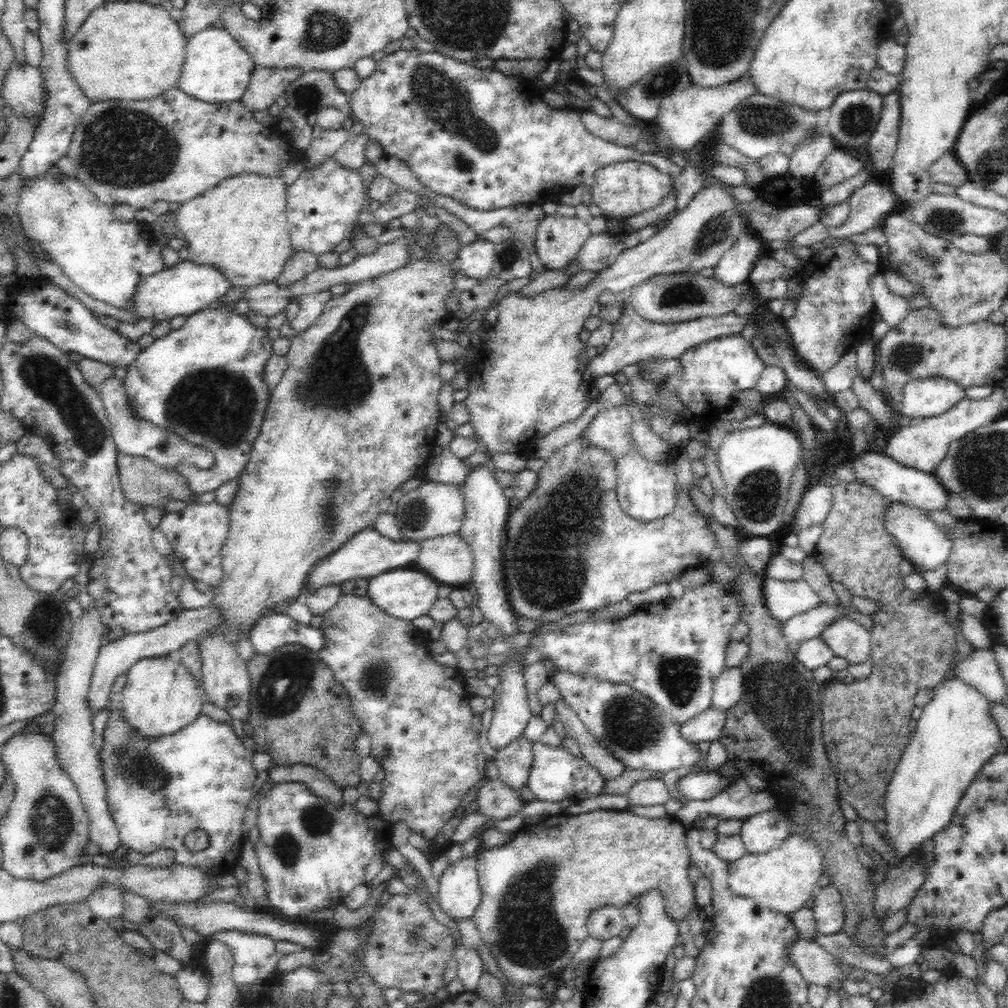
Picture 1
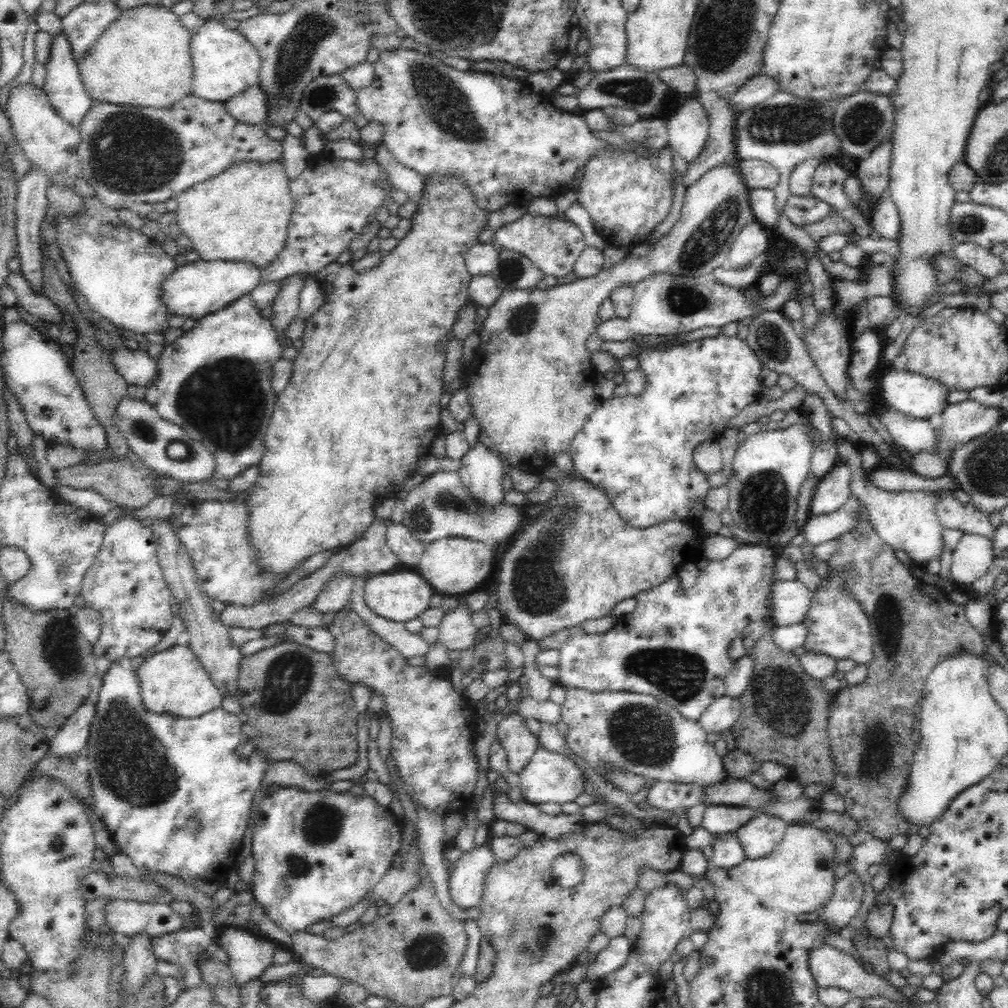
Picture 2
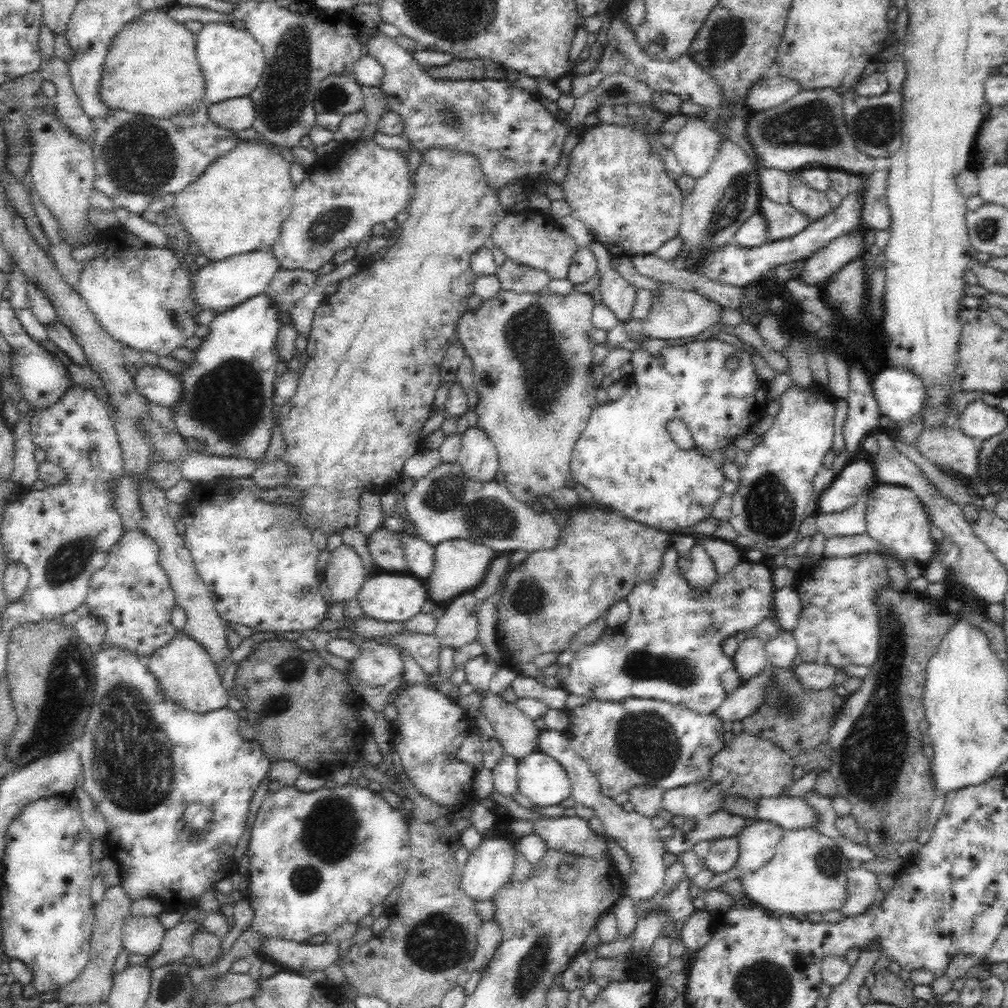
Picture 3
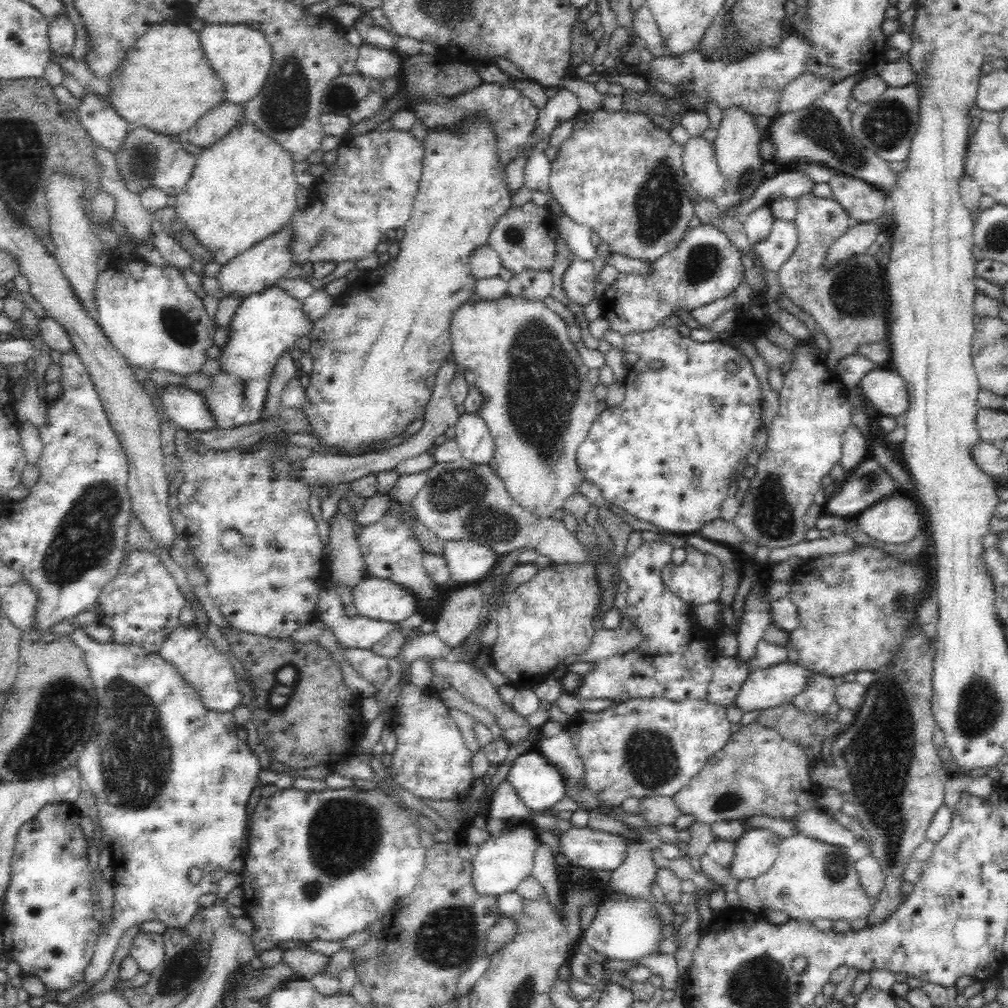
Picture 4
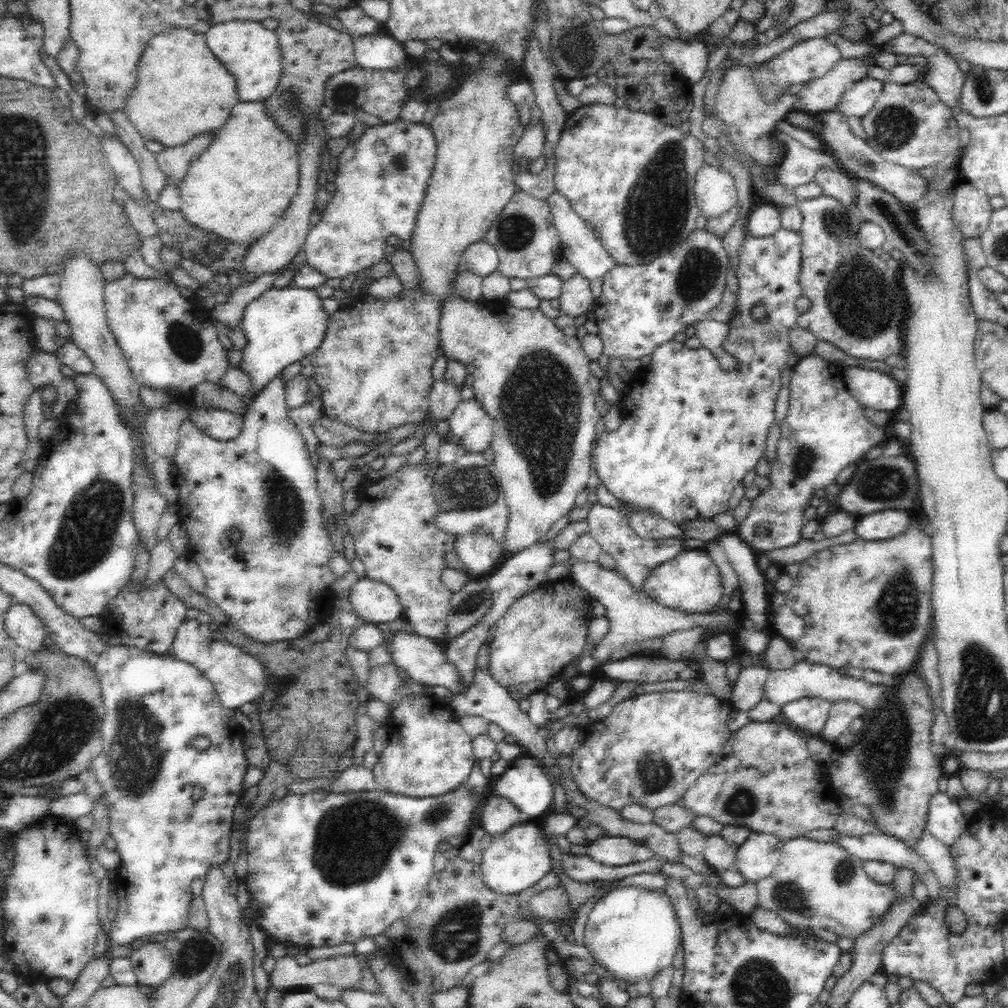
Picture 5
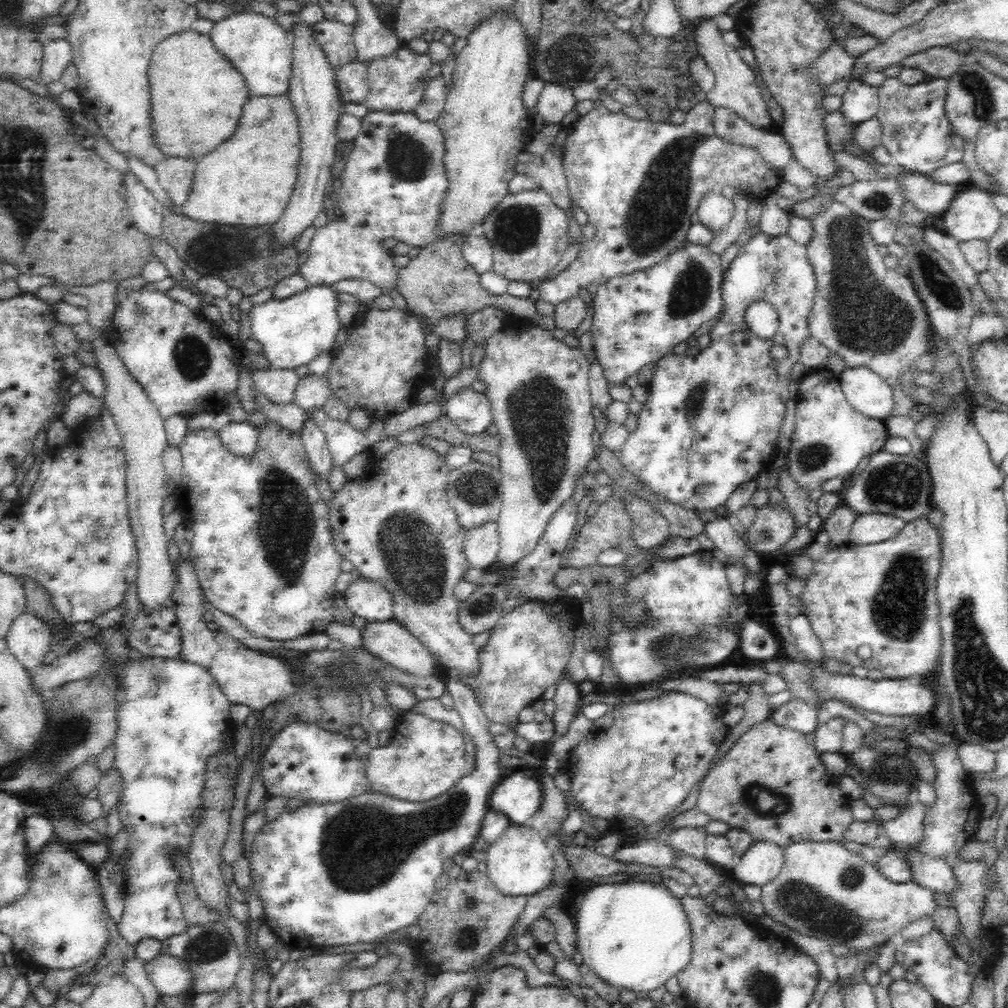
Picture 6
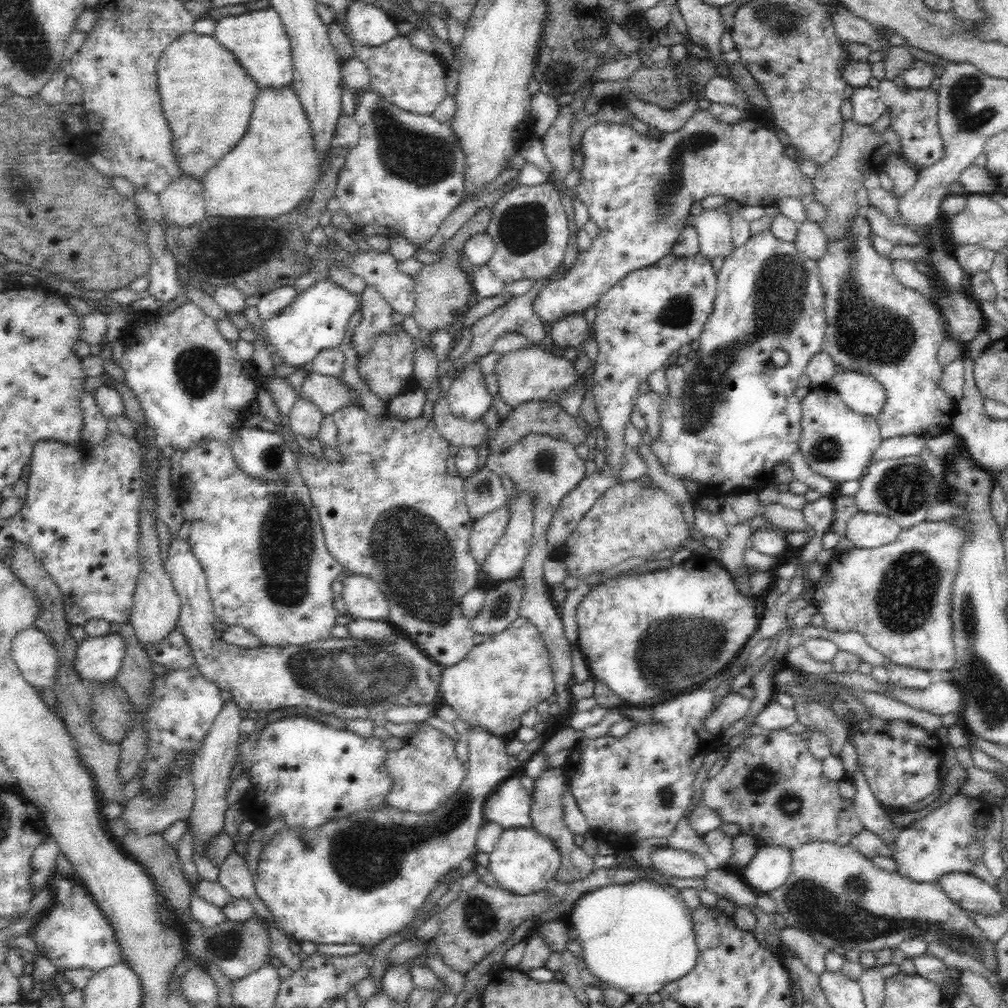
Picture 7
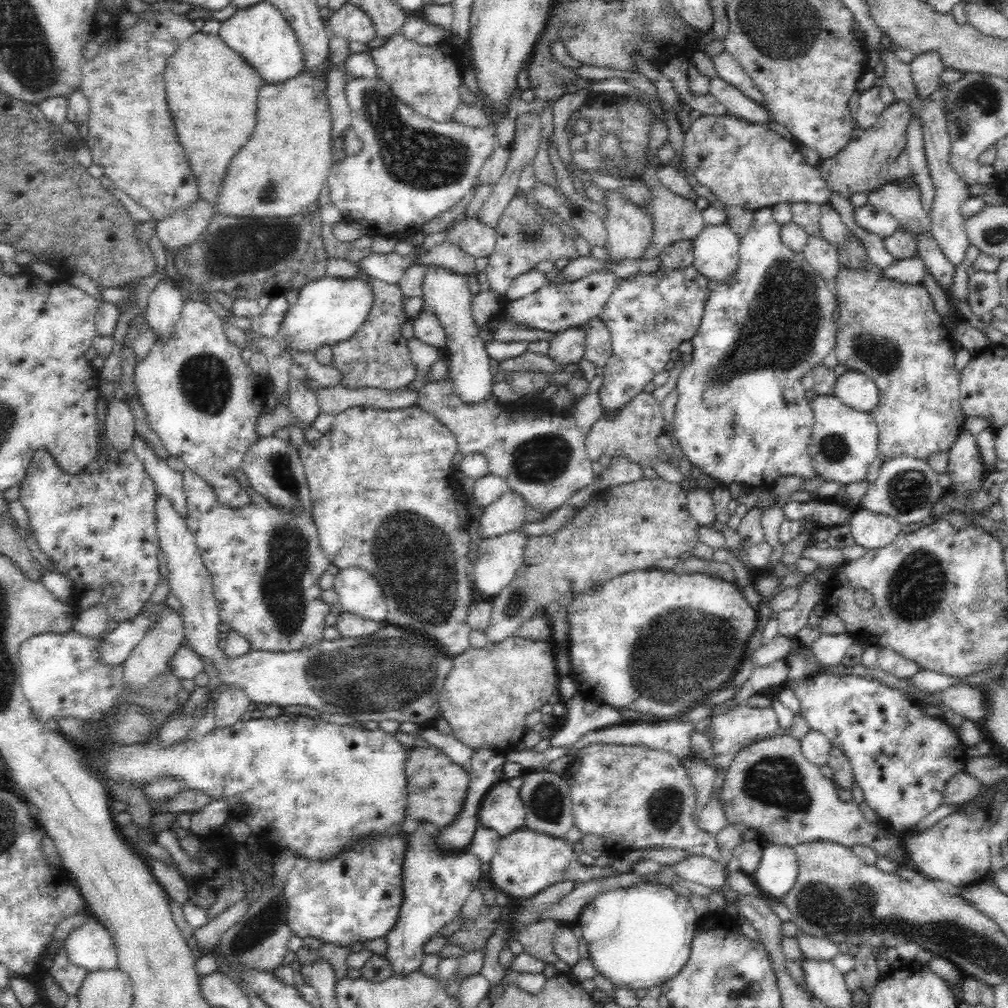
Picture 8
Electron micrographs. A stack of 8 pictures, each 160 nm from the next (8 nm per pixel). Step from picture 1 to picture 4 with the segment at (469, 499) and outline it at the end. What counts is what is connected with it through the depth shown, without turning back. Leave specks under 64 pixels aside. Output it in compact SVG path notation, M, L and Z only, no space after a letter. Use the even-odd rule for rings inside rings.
M464 411L455 424L455 441L464 460L474 465L492 464L495 442L486 421L478 413Z

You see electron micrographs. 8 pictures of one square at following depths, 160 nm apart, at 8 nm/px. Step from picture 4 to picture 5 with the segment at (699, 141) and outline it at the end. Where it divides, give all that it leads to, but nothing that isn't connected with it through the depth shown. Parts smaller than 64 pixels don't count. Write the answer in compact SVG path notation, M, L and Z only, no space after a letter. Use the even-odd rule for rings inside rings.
M704 162L694 182L696 202L707 219L720 217L737 206L734 179L724 169L716 169Z

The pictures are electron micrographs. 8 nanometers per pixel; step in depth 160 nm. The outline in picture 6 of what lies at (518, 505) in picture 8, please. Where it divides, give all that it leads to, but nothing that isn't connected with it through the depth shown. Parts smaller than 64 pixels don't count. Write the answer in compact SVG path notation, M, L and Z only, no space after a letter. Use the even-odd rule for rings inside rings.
M488 521L464 536L464 553L470 566L485 569L497 561L499 549L499 532L497 522Z

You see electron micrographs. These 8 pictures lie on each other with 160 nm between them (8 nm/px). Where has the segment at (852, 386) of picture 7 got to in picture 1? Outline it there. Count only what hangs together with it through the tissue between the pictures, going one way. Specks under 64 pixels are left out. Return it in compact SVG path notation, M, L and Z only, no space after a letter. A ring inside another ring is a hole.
M947 378L909 380L903 386L899 412L912 419L928 418L947 411L965 397L965 388Z

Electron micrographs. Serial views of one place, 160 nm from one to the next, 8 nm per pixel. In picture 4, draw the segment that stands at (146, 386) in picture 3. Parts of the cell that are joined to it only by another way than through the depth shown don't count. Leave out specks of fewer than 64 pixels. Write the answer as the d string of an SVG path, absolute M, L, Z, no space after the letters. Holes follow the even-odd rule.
M157 386L157 390L163 410L176 426L187 431L208 432L208 430L214 430L214 415L199 392L185 386L171 386L165 389Z

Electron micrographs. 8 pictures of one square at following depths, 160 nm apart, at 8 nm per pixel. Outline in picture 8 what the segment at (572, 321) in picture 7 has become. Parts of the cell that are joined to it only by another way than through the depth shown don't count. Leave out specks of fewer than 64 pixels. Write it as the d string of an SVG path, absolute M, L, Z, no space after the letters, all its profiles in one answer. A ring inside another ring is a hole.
M582 326L554 333L549 343L548 357L558 365L579 363L585 354L586 331Z

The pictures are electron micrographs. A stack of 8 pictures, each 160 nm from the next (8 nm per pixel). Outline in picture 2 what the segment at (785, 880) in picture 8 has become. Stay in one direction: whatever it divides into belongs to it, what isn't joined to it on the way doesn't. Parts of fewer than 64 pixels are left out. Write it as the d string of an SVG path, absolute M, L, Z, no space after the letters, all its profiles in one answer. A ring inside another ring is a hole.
M760 813L736 830L745 858L760 858L770 853L784 839L789 824L777 816Z

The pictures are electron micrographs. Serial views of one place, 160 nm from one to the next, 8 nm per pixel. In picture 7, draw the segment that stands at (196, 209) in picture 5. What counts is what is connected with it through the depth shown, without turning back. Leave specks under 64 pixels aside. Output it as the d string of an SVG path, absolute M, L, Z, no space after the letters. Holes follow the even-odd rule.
M294 87L259 90L254 102L248 130L240 142L202 176L207 217L277 218L289 214L321 178L310 121Z

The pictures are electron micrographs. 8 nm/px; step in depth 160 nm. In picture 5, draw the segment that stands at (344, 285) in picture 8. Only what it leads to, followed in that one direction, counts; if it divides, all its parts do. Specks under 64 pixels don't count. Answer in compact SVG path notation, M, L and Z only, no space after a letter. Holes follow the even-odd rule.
M271 287L246 305L240 326L248 343L242 349L243 358L239 366L252 381L252 396L242 396L246 406L286 366L314 355L324 340L328 316L322 309L322 299L317 291L308 288Z

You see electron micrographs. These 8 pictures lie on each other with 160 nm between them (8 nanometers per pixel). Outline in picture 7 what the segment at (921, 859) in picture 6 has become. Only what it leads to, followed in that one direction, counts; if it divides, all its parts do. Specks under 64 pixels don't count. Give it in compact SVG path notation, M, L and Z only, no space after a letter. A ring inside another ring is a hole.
M948 872L934 880L958 906L986 916L1000 914L1006 908L1000 893L972 873Z

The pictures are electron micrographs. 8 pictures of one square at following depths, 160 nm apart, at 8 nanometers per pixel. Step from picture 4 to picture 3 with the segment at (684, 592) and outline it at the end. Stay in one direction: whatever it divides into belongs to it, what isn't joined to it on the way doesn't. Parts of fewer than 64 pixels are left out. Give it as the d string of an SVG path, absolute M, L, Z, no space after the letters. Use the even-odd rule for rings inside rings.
M695 544L686 556L679 555L677 567L690 588L701 588L704 591L716 582L715 562L698 544Z

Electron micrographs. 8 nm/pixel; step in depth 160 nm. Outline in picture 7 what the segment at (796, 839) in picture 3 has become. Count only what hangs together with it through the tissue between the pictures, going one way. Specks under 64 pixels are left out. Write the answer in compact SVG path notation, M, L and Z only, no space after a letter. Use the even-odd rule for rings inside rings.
M808 842L791 851L791 857L790 874L785 884L768 894L772 897L775 910L782 914L787 926L805 930L826 949L842 946L846 951L877 951L898 947L900 942L920 936L927 944L944 943L952 950L968 954L982 964L998 961L995 942L987 939L966 909L958 906L936 883L915 881L900 875L898 871L880 869L849 845L841 846L834 842Z

